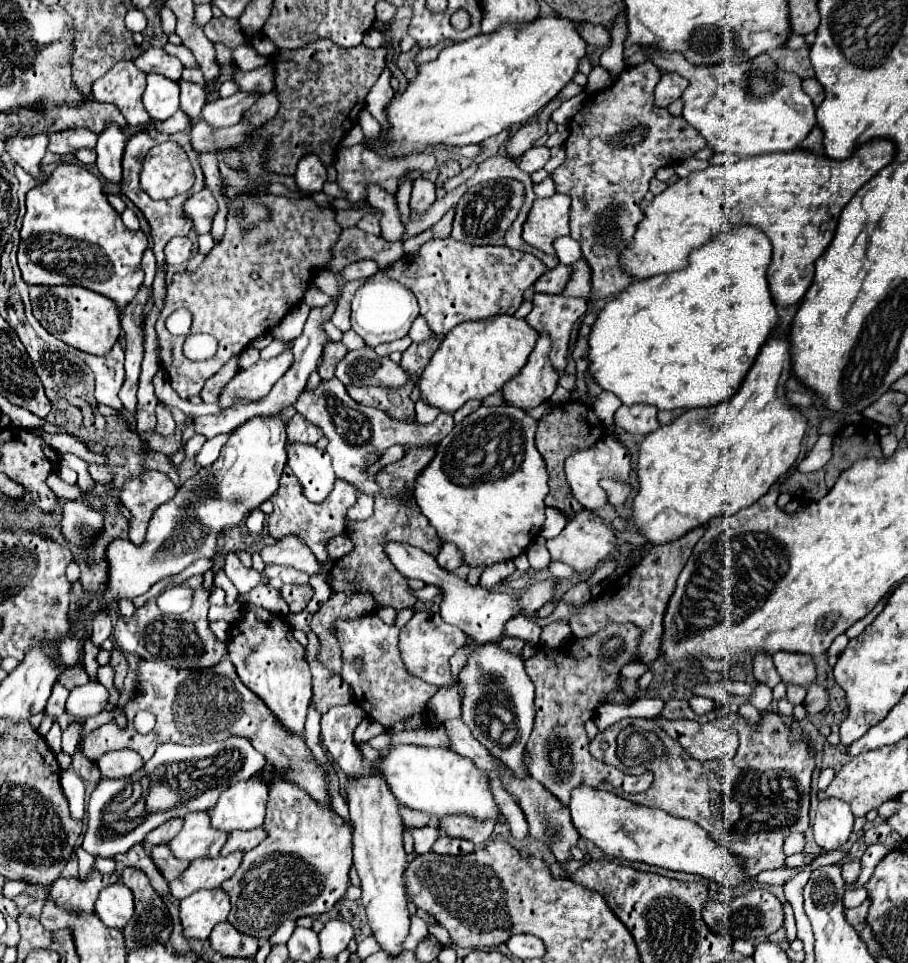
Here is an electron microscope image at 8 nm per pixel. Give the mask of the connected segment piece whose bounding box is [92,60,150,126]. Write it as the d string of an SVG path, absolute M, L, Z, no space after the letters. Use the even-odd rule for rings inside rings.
M132 60L118 62L92 84L94 102L114 104L128 124L148 124L148 112L142 106L142 92L146 86L146 76L134 66Z

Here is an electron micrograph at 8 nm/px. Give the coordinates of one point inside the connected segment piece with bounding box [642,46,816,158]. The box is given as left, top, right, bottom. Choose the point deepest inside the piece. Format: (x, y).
(747, 108)

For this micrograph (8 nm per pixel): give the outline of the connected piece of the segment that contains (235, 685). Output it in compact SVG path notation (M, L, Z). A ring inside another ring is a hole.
M224 658L224 662L218 662L216 666L210 666L208 670L180 670L180 668L172 668L172 666L168 666L168 664L162 664L162 662L148 662L148 660L142 660L140 664L138 664L138 668L136 668L136 684L134 684L134 688L132 688L132 698L124 704L124 714L126 714L126 718L130 720L128 722L128 728L124 728L124 730L120 730L114 722L108 722L108 724L104 724L104 726L100 726L100 728L96 728L94 732L90 732L90 736L84 740L84 754L92 760L92 762L96 762L106 750L120 750L120 748L130 748L130 750L136 750L142 758L144 758L144 762L148 762L152 756L154 756L154 752L156 752L156 748L160 746L160 744L164 744L164 742L174 742L174 744L202 744L202 742L218 742L218 740L224 740L224 738L230 738L230 736L240 736L240 738L248 738L250 742L252 742L252 746L274 766L274 768L278 768L280 770L280 774L284 772L284 770L288 770L288 774L286 774L286 778L288 780L292 780L298 788L302 788L304 792L308 792L310 794L310 798L312 800L316 800L320 806L324 806L324 808L332 808L332 800L330 800L330 792L328 792L328 782L326 782L326 770L320 766L320 762L316 760L316 756L312 754L312 750L306 746L306 742L304 742L304 738L300 738L300 736L294 736L294 734L288 734L288 732L284 732L284 728L280 728L280 726L276 726L278 722L272 718L272 714L270 714L270 710L266 708L266 704L256 696L256 694L252 694L252 690L248 690L242 682L240 682L240 678L238 678L238 674L236 674L236 670L234 670L234 666L232 666L232 662L230 662L230 658ZM138 710L148 710L148 712L154 712L154 716L156 716L156 726L154 726L154 730L152 732L148 732L148 734L140 734L140 732L136 732L134 728L132 728L132 720L134 720L134 716L136 716L136 712Z

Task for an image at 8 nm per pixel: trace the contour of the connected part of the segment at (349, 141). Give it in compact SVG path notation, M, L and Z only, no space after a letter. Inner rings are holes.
M356 124L346 136L344 136L344 140L342 140L342 146L344 148L348 148L348 146L354 146L354 144L360 144L360 142L364 142L364 134L362 134L362 128Z

